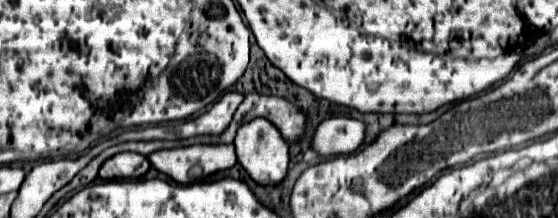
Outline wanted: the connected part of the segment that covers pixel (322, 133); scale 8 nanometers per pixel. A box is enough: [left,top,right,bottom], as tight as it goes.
[310,116,364,156]

